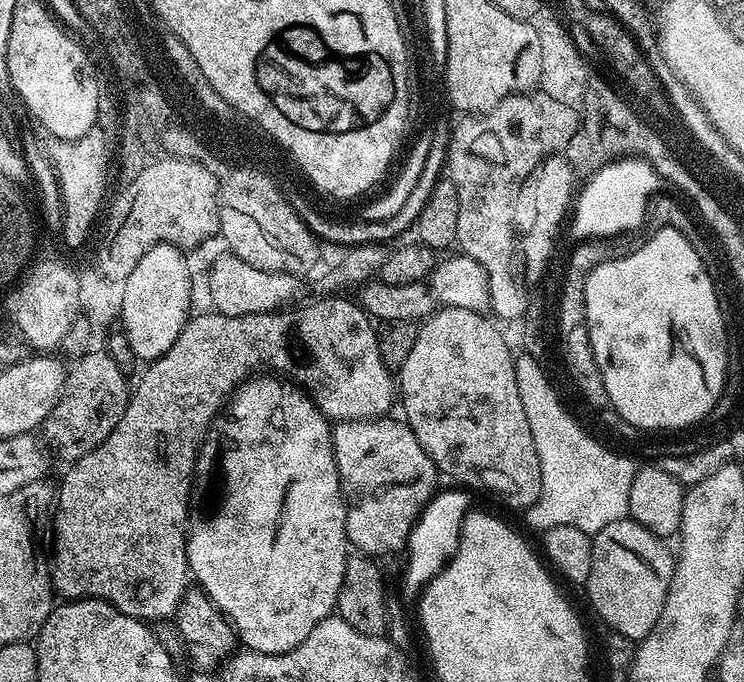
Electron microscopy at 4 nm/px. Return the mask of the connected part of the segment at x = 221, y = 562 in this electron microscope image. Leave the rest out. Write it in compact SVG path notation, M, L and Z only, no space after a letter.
M256 374L244 381L232 393L227 405L226 415L217 419L214 430L209 431L205 441L200 445L200 455L196 458L195 475L208 476L216 468L216 480L220 483L220 501L209 516L200 516L191 521L188 529L188 571L191 579L198 583L199 591L210 597L213 604L228 617L239 643L249 652L262 654L282 654L294 650L294 646L302 646L306 642L310 630L318 626L326 617L333 615L338 590L342 586L342 578L349 571L348 531L346 530L346 514L348 507L344 504L344 495L340 489L340 475L332 449L332 428L327 416L316 408L311 395L303 387L277 378L272 374Z

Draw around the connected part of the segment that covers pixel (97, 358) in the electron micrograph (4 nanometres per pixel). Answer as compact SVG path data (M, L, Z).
M92 350L71 365L63 392L42 425L43 439L55 455L57 452L67 462L81 460L112 433L128 409L130 384L124 380L126 373L118 368L114 358L104 350Z

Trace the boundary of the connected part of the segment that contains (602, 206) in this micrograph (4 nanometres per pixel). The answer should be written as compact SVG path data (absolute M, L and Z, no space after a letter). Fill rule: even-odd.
M624 157L604 165L579 189L572 210L573 236L582 242L636 229L644 220L648 197L654 195L661 184L664 184L663 177L645 159Z

